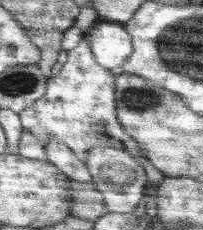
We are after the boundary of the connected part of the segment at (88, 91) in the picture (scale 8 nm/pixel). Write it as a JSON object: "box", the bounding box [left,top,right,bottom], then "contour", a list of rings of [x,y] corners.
{"box":[17,35,166,192],"contour":[[[87,35],[83,36],[77,47],[67,53],[67,62],[63,64],[61,72],[46,79],[45,95],[33,106],[17,114],[22,127],[32,132],[43,146],[51,139],[64,142],[83,162],[86,152],[99,144],[130,152],[139,160],[141,168],[147,174],[144,192],[151,182],[159,186],[166,176],[149,164],[145,154],[139,150],[139,146],[135,146],[135,141],[119,124],[115,106],[115,76],[95,62]]]}

